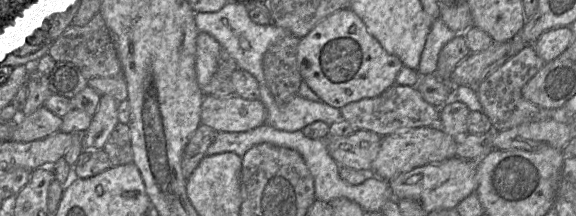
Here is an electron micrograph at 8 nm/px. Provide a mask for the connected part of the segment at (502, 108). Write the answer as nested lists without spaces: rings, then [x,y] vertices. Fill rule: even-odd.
[[[527,45],[516,55],[508,59],[476,87],[483,112],[490,119],[495,131],[503,131],[523,123],[537,122],[555,117],[555,109],[542,108],[522,95],[522,88],[545,64],[533,45]]]

